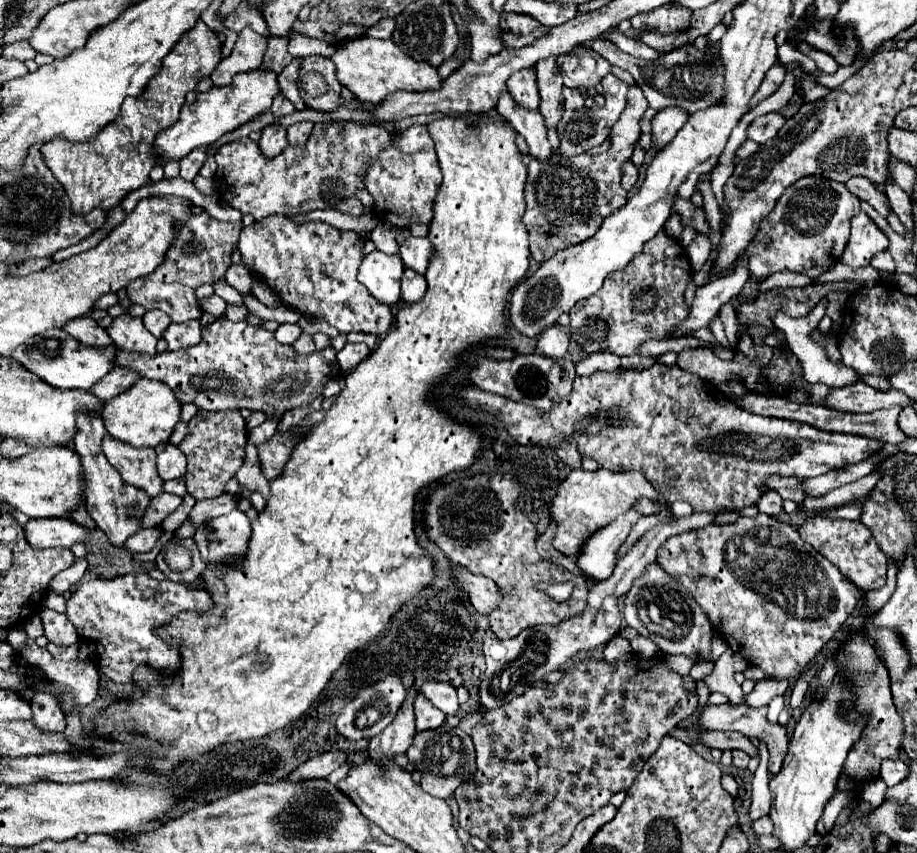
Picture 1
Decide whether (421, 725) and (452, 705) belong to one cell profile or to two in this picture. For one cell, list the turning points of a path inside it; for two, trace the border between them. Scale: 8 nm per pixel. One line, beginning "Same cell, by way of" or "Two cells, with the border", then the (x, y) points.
Two cells, with the border (419, 692), (423, 693), (438, 709), (440, 709), (441, 712), (444, 712), (446, 715)

